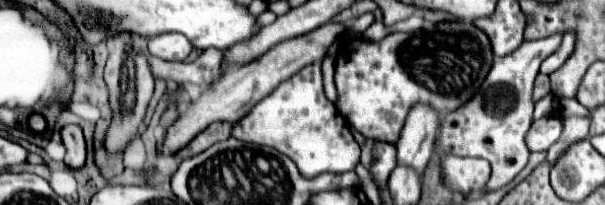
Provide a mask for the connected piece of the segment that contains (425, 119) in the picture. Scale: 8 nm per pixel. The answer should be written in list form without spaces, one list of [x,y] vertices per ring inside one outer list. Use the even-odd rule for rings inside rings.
[[[417,104],[411,108],[407,122],[401,130],[401,138],[397,146],[397,166],[413,168],[417,174],[423,176],[431,156],[433,144],[439,130],[439,118],[435,110],[429,106]]]

